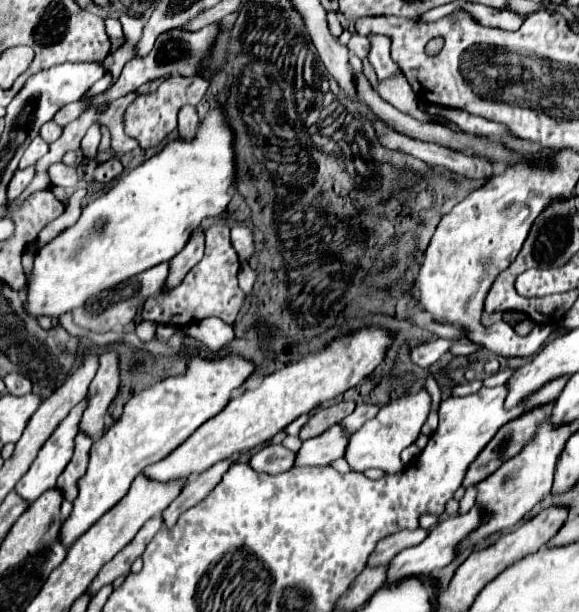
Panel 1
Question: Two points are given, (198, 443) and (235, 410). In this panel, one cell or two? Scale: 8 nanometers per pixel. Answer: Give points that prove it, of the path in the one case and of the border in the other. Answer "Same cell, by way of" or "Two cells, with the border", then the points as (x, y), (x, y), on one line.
Same cell, by way of (219, 434)

